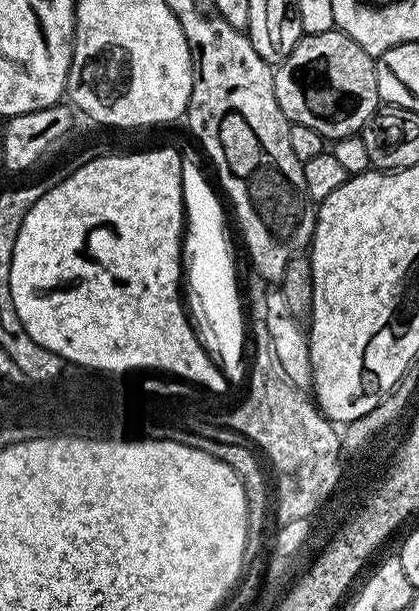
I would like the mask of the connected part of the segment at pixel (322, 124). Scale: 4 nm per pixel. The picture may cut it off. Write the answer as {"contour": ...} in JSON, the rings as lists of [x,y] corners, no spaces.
{"contour":[[[339,30],[302,34],[289,56],[274,70],[275,97],[290,124],[307,125],[326,141],[356,136],[382,106],[377,65],[350,35]]]}

